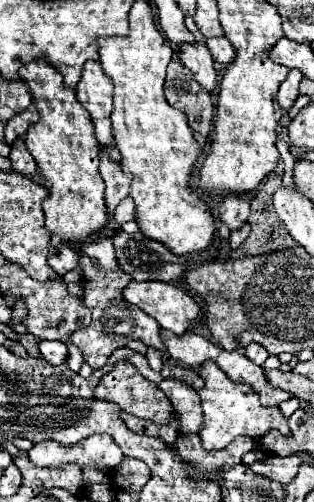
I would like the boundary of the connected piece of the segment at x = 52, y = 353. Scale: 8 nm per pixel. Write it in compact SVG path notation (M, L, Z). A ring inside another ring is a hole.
M43 340L39 344L39 352L53 366L58 366L63 363L68 354L67 347L63 343L49 340Z

